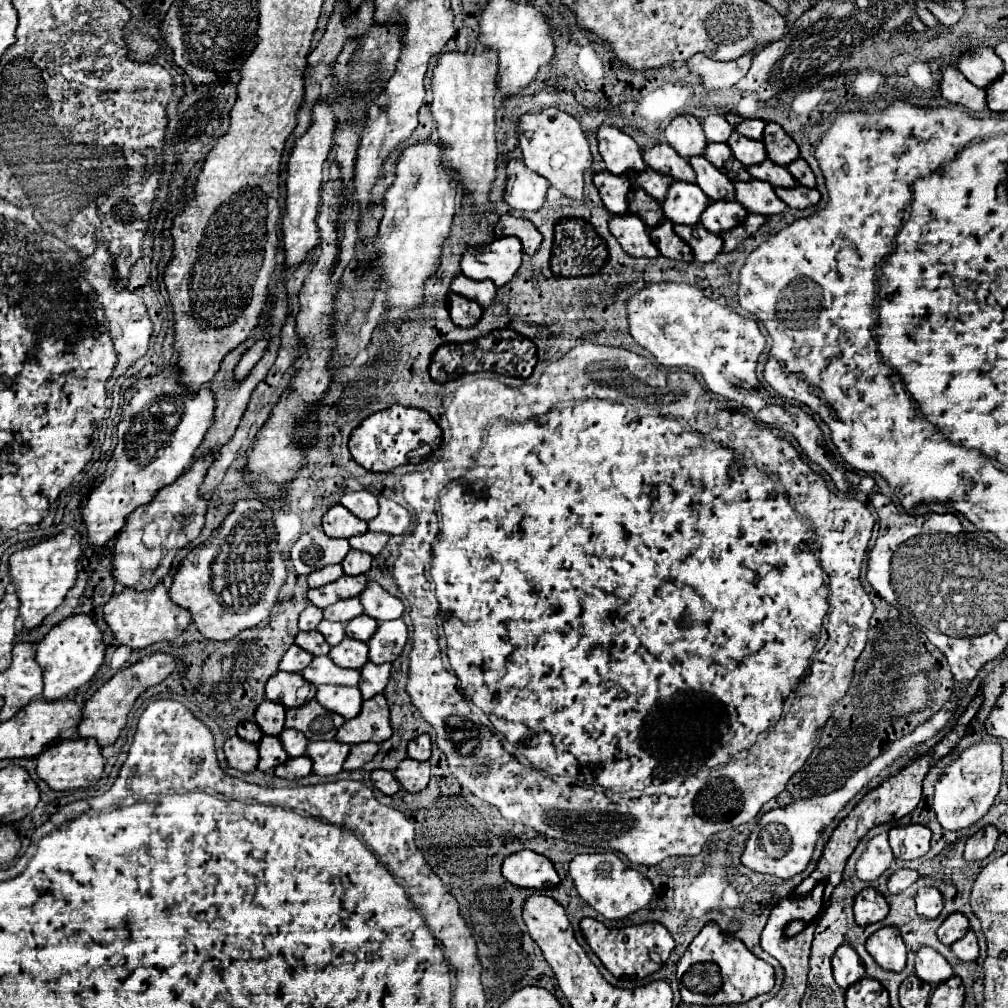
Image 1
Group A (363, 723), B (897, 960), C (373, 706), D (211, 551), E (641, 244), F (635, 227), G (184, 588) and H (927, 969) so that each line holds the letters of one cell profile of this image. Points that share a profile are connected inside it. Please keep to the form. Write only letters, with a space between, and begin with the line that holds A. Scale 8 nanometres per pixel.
A C
B
D G
E F
H

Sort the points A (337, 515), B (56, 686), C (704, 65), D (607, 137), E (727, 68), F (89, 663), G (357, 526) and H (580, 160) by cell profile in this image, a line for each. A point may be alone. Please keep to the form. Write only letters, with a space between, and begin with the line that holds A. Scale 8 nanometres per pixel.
A G
B F
C E
D
H

